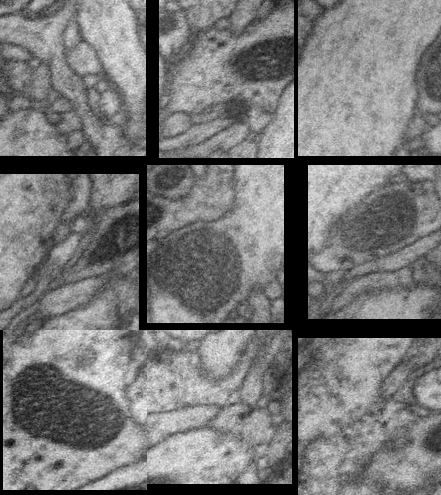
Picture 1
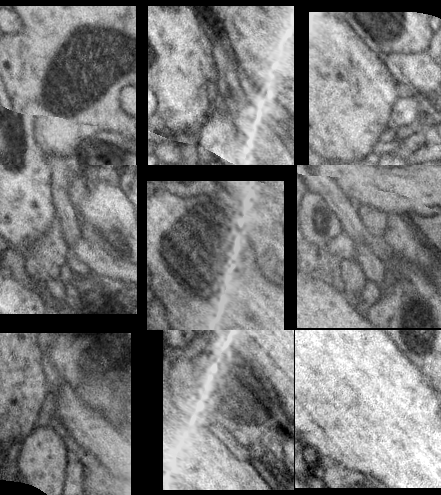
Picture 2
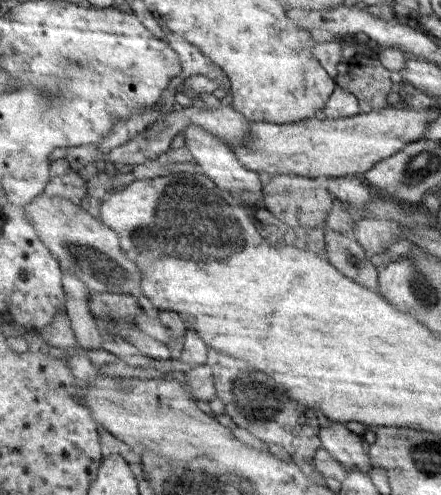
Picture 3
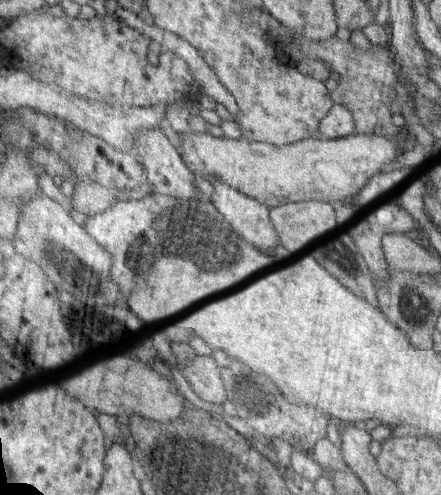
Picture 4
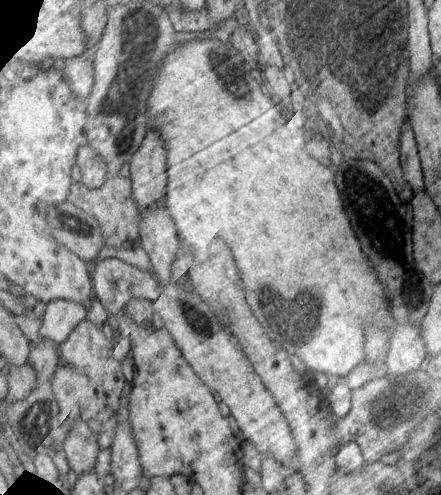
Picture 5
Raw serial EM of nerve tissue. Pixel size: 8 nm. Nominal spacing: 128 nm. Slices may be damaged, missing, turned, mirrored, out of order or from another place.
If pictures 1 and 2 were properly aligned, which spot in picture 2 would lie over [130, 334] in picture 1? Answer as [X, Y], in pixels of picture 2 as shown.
[174, 150]

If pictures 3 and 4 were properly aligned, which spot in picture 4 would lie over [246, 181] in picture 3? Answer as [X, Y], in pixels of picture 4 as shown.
[246, 201]

